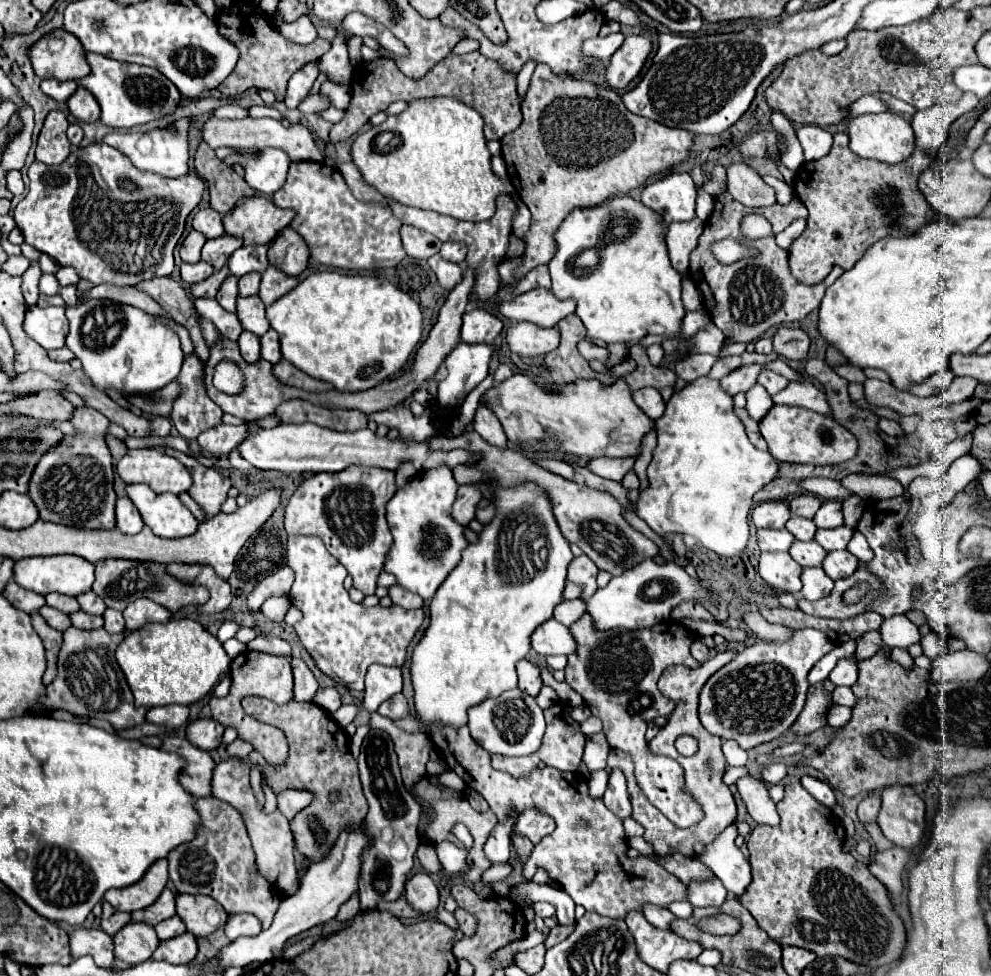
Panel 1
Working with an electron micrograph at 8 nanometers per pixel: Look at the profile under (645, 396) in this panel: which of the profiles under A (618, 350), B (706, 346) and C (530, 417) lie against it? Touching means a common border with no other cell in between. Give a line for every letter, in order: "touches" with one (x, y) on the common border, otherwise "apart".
A: apart
B: apart
C: touches (640, 407)

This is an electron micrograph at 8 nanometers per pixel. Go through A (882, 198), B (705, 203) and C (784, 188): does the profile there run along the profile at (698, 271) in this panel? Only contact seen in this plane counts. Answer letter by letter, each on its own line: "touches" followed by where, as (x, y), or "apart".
A: touches (809, 284)
B: touches (712, 210)
C: touches (785, 203)

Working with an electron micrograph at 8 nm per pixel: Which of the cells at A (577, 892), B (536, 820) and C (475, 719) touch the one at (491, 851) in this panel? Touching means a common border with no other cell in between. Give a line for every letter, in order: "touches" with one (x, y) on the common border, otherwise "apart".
A: touches (508, 817)
B: touches (514, 825)
C: apart

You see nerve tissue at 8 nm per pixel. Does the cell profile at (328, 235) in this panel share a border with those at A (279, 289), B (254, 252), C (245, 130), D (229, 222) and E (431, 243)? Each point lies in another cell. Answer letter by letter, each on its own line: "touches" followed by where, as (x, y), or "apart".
A: apart
B: apart
C: touches (307, 160)
D: touches (285, 207)
E: touches (402, 241)

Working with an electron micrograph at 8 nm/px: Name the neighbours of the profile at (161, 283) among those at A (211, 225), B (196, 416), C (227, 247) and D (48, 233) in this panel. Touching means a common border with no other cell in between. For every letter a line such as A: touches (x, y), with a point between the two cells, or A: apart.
A: apart
B: touches (199, 357)
C: apart
D: touches (151, 278)

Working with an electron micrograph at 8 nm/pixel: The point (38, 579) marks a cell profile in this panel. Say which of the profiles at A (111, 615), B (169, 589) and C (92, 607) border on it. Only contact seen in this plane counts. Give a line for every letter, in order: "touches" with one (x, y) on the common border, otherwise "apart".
A: apart
B: touches (93, 576)
C: touches (83, 592)

